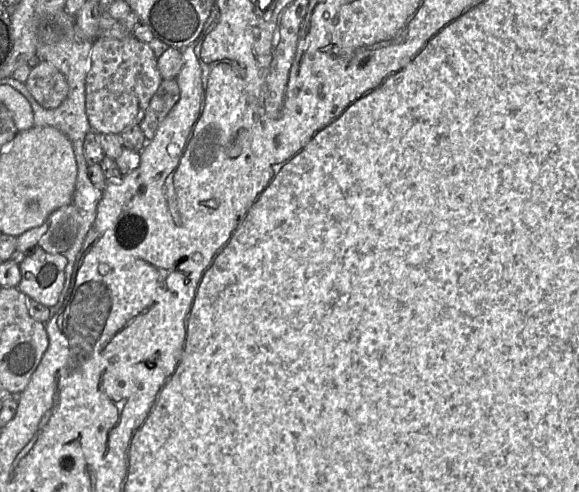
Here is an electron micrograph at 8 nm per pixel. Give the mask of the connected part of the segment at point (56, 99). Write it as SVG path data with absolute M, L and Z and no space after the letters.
M46 60L31 69L24 84L37 103L46 109L58 107L68 94L65 76Z

